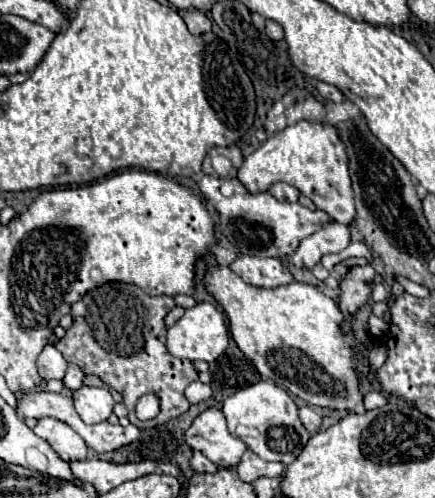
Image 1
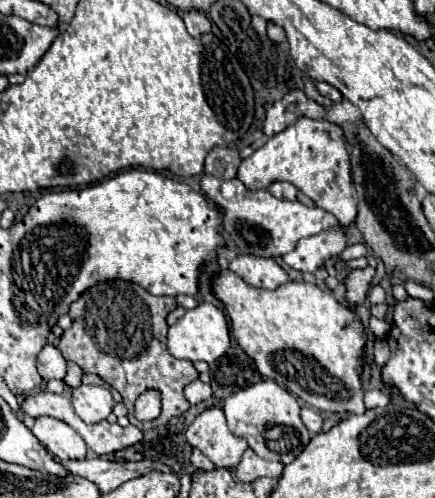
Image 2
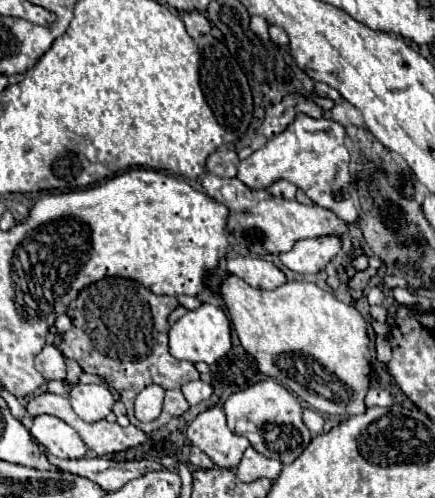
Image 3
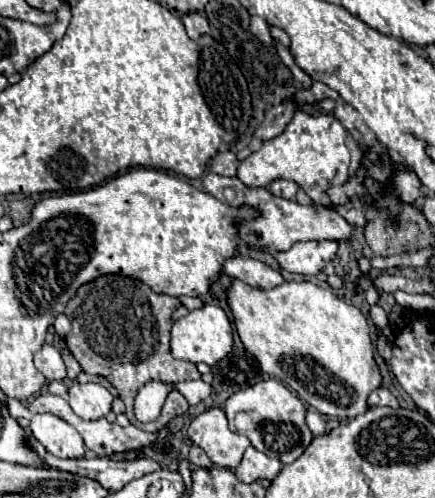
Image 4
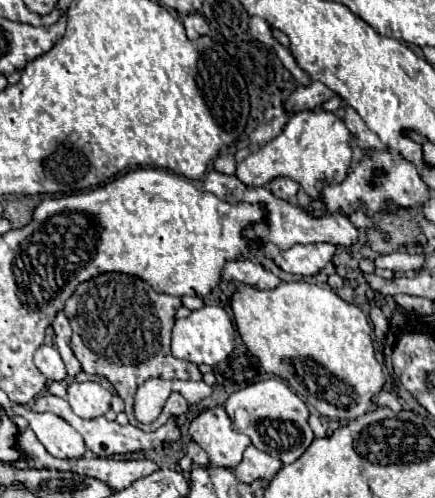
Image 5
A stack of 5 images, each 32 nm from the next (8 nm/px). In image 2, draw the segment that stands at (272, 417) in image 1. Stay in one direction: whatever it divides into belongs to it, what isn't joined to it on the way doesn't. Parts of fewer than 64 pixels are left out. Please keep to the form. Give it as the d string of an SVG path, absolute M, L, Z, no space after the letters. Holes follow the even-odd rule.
M262 380L228 396L222 410L226 414L230 432L244 438L248 446L264 460L290 464L310 442L310 432L300 420L300 404L274 380Z

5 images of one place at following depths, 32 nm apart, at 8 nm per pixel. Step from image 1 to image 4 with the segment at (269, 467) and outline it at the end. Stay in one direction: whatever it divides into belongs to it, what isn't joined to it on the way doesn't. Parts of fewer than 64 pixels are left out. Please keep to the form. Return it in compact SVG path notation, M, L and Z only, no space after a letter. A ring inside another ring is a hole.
M250 446L250 448L246 448L244 458L236 468L236 478L240 482L254 482L258 478L274 480L280 470L282 470L282 462L280 460L264 456L254 446Z

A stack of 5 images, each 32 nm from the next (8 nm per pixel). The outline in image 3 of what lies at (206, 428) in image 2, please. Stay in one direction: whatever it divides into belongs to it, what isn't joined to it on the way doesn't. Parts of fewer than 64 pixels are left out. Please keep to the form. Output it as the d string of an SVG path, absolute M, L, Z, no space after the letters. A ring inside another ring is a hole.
M218 406L198 414L188 426L186 436L192 446L200 448L220 468L236 468L244 450L250 446L244 436L228 430L224 410Z

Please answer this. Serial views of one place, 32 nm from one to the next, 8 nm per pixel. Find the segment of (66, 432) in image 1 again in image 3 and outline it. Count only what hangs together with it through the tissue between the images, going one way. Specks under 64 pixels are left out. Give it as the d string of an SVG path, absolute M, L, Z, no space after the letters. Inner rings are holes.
M48 414L36 416L30 432L46 448L46 452L58 458L84 458L88 450L72 426Z

